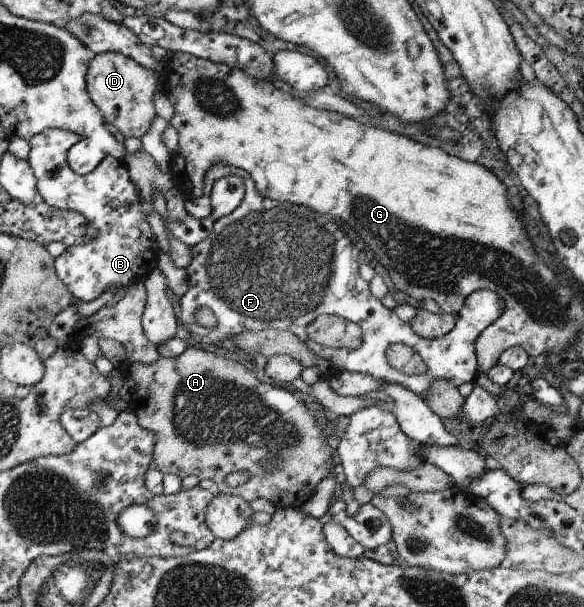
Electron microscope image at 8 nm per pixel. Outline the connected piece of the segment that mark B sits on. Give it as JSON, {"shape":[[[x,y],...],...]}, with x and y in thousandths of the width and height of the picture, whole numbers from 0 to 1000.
{"shape":[[[75,213],[72,219],[62,219],[50,231],[51,250],[46,265],[62,292],[67,326],[103,346],[127,346],[140,353],[154,366],[154,372],[164,376],[168,382],[161,395],[151,395],[137,405],[118,405],[94,425],[94,450],[120,474],[128,496],[151,498],[175,488],[175,483],[192,471],[199,478],[216,476],[229,465],[247,461],[269,438],[274,438],[276,410],[274,392],[265,390],[259,372],[250,366],[250,356],[240,343],[240,326],[236,326],[233,308],[226,303],[209,264],[182,257],[154,287],[146,288],[130,287],[120,278],[113,254],[135,231],[139,231],[139,222],[113,213]]]}

